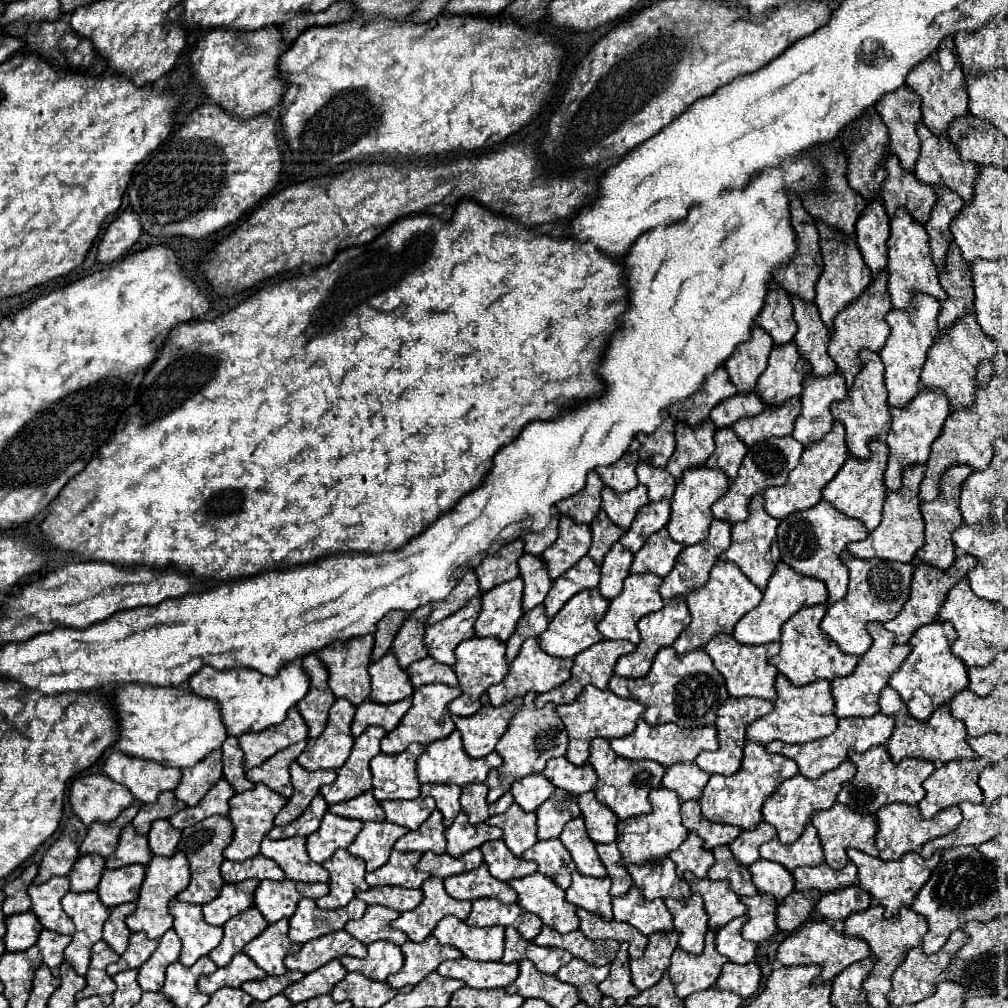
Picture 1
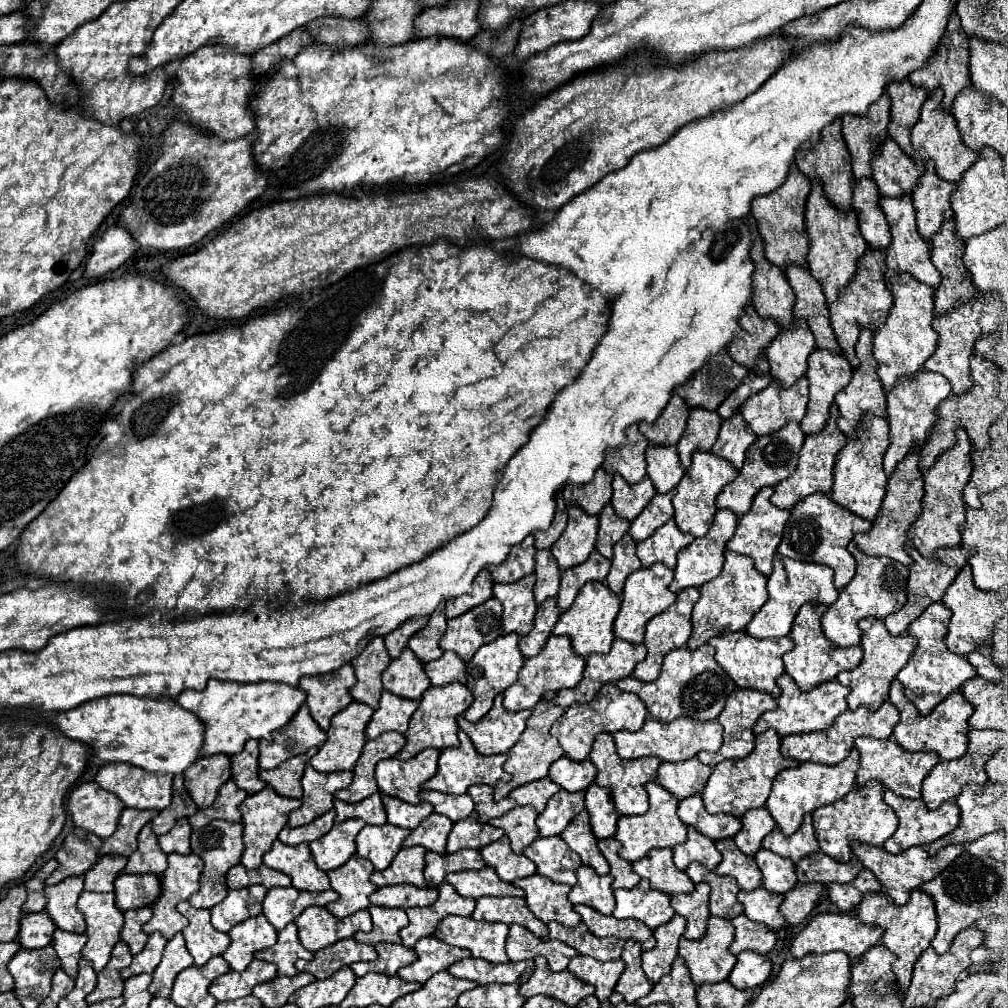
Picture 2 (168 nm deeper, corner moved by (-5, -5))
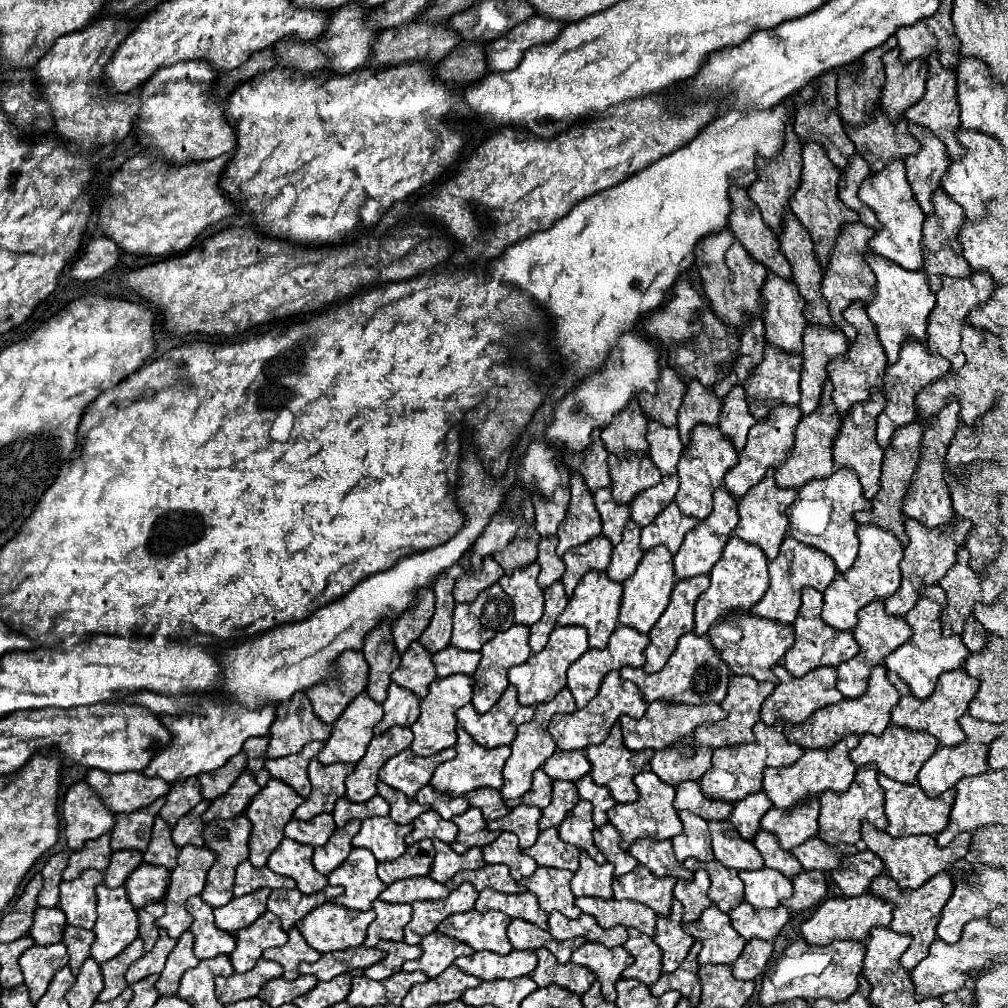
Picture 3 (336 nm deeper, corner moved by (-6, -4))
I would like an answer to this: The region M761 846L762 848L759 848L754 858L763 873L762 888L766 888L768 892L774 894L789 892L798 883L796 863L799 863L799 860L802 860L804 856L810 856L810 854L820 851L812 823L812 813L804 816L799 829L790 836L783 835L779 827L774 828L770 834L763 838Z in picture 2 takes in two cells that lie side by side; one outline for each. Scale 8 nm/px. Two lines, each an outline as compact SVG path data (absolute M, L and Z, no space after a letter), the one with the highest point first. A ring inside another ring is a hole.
M812 813L804 816L799 829L790 836L783 835L779 827L774 828L763 838L761 846L777 856L782 856L783 859L790 859L792 863L799 863L804 856L820 851L812 823Z
M763 847L759 848L754 858L763 873L762 888L768 892L785 894L797 885L796 863L790 859L783 859Z

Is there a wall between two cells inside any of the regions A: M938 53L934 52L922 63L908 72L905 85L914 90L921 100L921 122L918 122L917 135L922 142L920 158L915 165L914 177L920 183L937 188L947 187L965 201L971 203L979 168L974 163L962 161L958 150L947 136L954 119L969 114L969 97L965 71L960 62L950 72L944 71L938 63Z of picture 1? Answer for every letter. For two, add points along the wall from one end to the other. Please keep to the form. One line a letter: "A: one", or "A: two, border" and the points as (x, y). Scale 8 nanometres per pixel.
A: two, border (920, 122), (938, 135), (946, 136)

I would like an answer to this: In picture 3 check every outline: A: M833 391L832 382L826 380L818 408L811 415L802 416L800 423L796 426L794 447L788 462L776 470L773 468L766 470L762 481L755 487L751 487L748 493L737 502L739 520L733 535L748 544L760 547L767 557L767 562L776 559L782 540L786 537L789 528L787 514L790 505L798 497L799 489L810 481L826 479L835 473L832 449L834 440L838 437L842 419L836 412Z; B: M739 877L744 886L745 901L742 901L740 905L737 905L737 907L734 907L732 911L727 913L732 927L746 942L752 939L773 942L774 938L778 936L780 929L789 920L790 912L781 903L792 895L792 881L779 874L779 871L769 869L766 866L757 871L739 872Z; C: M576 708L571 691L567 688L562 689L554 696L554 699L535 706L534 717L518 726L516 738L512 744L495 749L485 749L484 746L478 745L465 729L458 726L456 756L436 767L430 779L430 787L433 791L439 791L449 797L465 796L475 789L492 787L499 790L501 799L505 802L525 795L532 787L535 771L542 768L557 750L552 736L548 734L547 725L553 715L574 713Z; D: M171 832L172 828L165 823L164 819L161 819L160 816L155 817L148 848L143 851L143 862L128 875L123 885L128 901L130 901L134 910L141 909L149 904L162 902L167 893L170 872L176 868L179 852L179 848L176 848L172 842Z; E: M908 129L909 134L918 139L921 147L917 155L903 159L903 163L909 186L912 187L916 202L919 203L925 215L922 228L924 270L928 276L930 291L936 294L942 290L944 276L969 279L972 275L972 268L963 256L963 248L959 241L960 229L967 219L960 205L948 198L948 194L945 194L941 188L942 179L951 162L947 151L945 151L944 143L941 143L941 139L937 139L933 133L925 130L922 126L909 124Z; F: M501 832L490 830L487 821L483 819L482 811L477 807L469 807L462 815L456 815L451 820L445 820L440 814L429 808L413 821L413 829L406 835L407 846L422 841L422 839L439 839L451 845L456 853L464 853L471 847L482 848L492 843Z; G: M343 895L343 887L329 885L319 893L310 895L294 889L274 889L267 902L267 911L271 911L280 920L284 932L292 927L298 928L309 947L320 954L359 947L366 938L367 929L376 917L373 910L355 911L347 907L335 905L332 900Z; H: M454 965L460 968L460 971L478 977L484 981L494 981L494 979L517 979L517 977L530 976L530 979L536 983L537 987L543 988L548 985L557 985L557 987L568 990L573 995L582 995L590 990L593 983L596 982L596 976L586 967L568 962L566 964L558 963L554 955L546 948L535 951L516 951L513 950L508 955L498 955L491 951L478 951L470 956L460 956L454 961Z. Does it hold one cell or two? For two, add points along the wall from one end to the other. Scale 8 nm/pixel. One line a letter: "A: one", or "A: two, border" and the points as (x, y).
A: two, border (775, 470), (773, 478), (778, 486), (798, 490)
B: two, border (745, 901), (753, 908), (758, 909), (776, 908), (780, 905)
C: two, border (509, 746), (510, 753), (503, 764), (500, 789)
D: two, border (142, 862), (163, 866), (169, 872)
E: two, border (941, 188), (933, 194), (931, 198), (933, 211), (925, 218)
F: two, border (451, 819), (457, 827), (457, 833), (451, 844)
G: two, border (331, 901), (324, 902), (310, 910), (295, 926)
H: two, border (535, 951), (537, 964), (530, 975)

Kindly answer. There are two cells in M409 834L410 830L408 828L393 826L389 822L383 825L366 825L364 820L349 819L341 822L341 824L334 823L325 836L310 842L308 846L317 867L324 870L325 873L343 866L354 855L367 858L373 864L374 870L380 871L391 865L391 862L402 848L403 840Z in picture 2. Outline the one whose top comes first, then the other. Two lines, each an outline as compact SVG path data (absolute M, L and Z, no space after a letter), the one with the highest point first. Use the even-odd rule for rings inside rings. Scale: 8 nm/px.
M360 819L334 823L325 836L310 842L308 846L317 867L327 873L343 866L351 856L356 855L355 838L365 825L366 822Z
M389 822L383 825L365 825L355 838L356 855L367 858L374 870L385 870L409 834L408 828L393 826Z

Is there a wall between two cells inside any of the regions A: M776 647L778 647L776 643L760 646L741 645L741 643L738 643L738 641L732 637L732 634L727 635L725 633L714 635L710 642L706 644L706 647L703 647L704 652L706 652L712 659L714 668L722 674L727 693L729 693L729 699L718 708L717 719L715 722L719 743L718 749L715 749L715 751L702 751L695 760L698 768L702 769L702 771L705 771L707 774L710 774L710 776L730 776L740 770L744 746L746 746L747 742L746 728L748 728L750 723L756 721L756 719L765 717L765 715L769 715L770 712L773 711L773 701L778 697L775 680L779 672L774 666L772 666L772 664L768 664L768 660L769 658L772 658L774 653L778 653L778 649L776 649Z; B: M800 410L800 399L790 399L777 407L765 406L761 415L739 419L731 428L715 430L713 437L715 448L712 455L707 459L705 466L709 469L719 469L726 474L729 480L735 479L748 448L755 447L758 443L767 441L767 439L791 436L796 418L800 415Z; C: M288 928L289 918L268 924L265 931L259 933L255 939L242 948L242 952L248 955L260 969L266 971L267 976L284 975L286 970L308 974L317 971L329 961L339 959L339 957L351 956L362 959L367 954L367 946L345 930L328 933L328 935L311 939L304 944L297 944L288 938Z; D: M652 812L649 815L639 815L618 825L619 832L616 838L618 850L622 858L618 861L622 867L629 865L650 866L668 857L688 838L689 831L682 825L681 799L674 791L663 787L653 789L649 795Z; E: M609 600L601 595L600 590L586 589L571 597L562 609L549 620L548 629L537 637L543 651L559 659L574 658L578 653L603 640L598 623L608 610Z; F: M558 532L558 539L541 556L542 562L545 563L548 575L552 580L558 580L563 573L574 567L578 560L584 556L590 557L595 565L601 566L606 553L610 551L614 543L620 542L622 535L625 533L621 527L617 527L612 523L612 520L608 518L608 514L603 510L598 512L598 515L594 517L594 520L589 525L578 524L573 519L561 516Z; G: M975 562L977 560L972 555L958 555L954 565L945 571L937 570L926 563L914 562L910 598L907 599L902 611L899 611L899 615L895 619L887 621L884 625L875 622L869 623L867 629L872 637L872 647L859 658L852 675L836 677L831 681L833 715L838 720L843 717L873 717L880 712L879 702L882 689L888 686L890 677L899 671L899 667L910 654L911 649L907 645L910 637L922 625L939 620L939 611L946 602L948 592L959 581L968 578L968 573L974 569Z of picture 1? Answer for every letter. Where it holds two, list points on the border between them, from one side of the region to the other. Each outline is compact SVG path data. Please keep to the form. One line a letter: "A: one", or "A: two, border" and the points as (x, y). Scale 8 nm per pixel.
A: two, border (729, 696), (752, 696), (772, 702)
B: two, border (731, 428), (733, 433), (747, 448)
C: two, border (301, 944), (295, 952), (291, 952), (283, 960), (286, 969)
D: one
E: one
F: two, border (589, 525), (591, 543), (587, 555)
G: two, border (883, 625), (892, 635), (893, 641), (896, 644), (906, 644)

